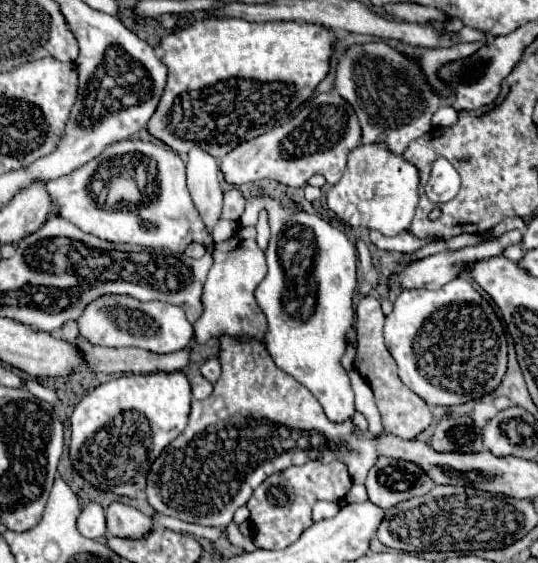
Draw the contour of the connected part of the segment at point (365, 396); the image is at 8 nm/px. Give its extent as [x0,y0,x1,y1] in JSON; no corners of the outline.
[349,370,384,437]

